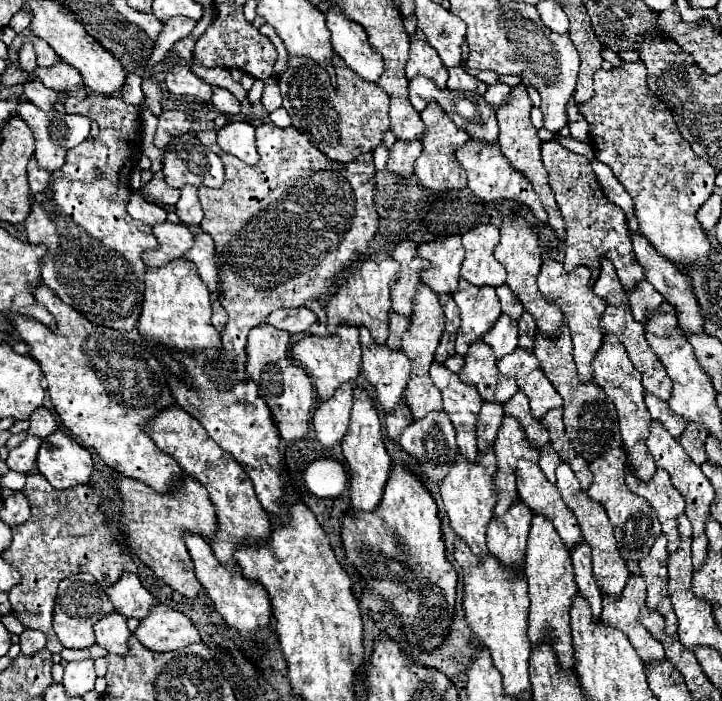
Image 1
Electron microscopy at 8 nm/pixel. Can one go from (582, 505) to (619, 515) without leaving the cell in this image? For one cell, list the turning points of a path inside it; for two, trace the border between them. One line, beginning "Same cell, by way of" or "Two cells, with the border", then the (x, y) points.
Two cells, with the border (587, 491), (587, 494), (606, 510), (610, 523), (612, 523), (614, 528), (614, 535), (620, 555), (626, 562)

